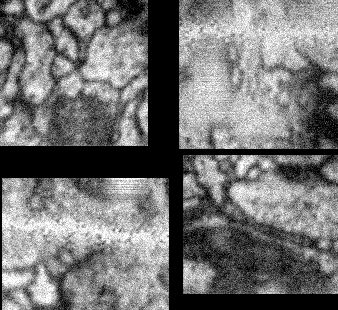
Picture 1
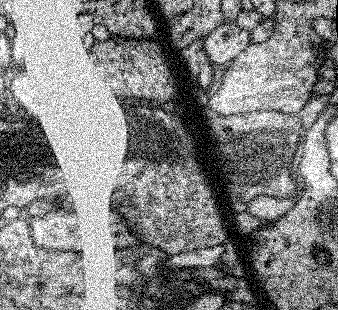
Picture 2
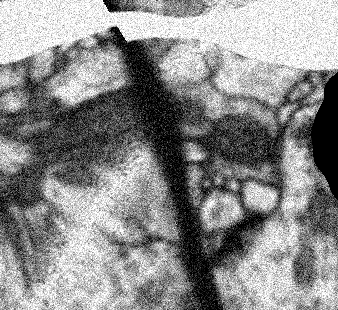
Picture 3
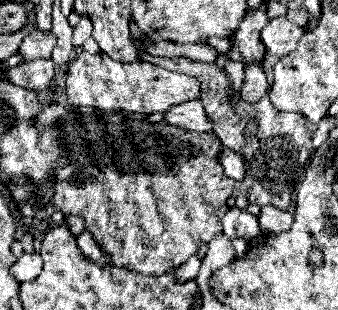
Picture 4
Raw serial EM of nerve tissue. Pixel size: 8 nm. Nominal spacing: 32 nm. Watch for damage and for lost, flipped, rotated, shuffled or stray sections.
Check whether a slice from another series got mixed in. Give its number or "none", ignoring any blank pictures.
none

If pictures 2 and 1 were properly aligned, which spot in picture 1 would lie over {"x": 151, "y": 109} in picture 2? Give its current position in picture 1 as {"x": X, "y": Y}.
{"x": 302, "y": 245}

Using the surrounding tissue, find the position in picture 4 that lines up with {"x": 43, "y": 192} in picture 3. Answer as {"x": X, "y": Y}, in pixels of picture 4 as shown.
{"x": 55, "y": 200}

